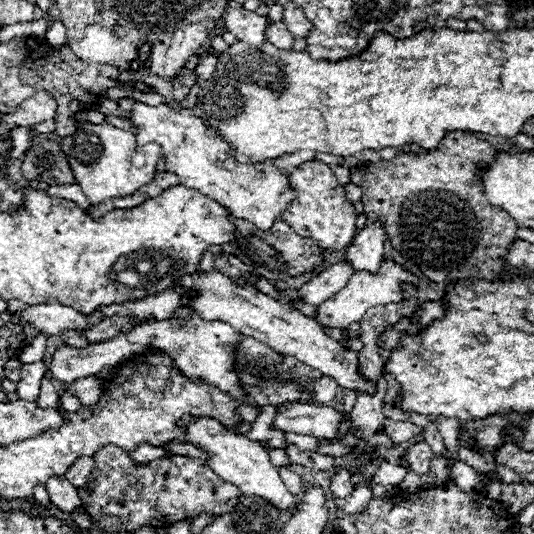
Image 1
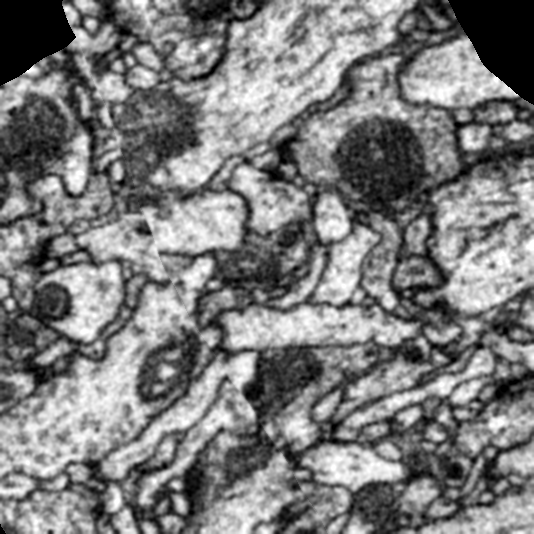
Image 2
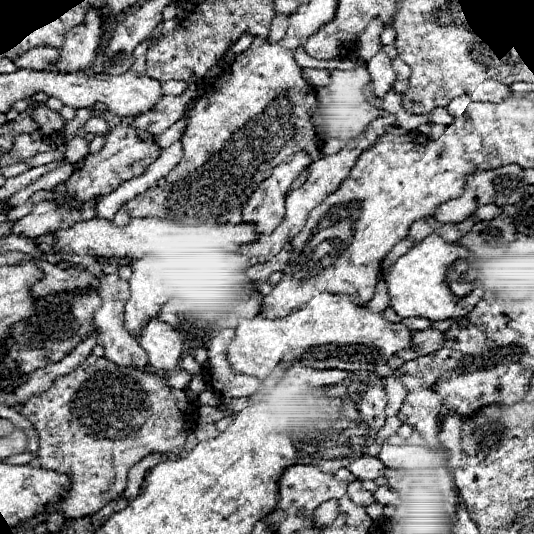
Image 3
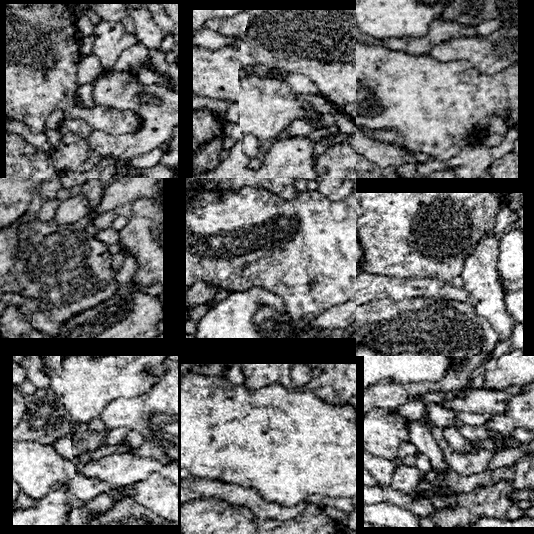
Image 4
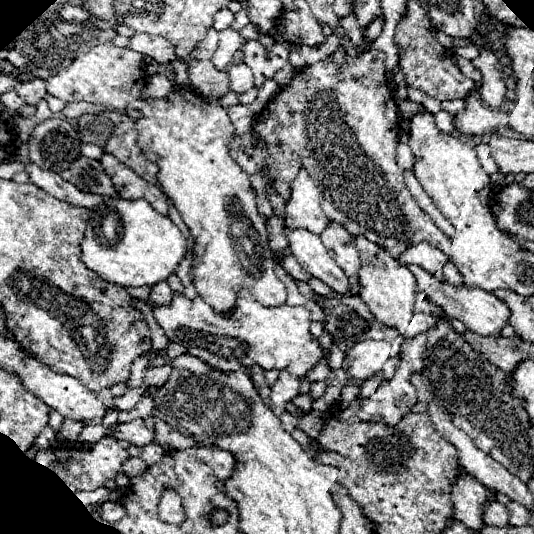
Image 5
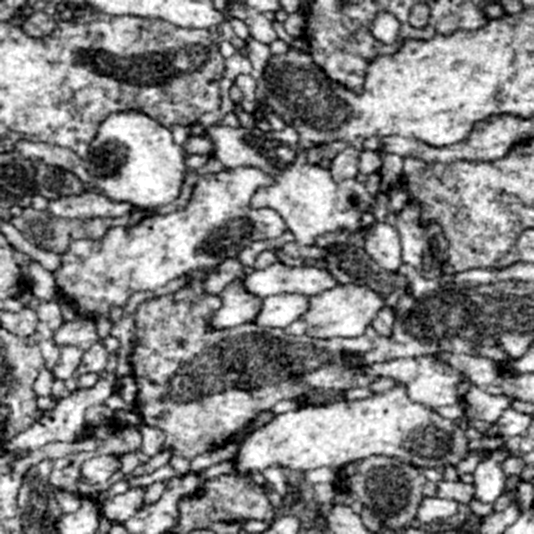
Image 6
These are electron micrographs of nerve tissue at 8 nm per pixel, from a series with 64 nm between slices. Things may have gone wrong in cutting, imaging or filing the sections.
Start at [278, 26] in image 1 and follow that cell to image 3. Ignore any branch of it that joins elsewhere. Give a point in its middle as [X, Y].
[368, 467]

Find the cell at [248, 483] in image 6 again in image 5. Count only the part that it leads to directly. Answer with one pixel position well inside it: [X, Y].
[425, 64]

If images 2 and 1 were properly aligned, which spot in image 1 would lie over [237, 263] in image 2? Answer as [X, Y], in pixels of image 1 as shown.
[261, 243]

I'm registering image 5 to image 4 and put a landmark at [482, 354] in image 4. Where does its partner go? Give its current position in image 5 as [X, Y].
[453, 339]

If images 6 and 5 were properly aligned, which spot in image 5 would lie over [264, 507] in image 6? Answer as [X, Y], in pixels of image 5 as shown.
[465, 88]

